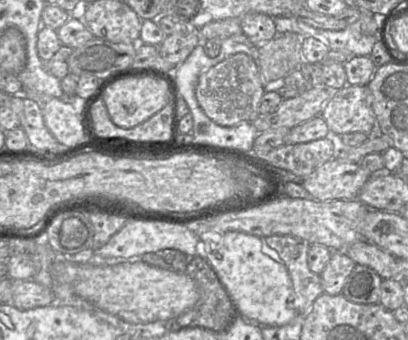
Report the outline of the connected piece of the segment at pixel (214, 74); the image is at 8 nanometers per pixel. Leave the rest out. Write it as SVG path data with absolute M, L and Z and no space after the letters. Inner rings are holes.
M245 53L234 54L203 72L195 87L201 109L213 122L225 127L242 121L253 122L259 115L258 105L264 93L257 64Z

